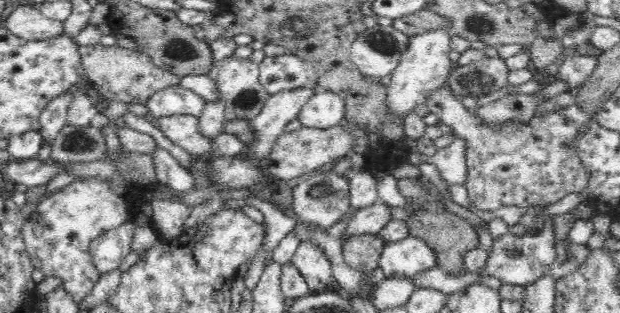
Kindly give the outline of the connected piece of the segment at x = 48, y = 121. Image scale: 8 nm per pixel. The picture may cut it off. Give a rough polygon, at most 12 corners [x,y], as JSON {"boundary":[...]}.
{"boundary":[[65,92],[47,103],[38,119],[43,143],[53,146],[73,94]]}

